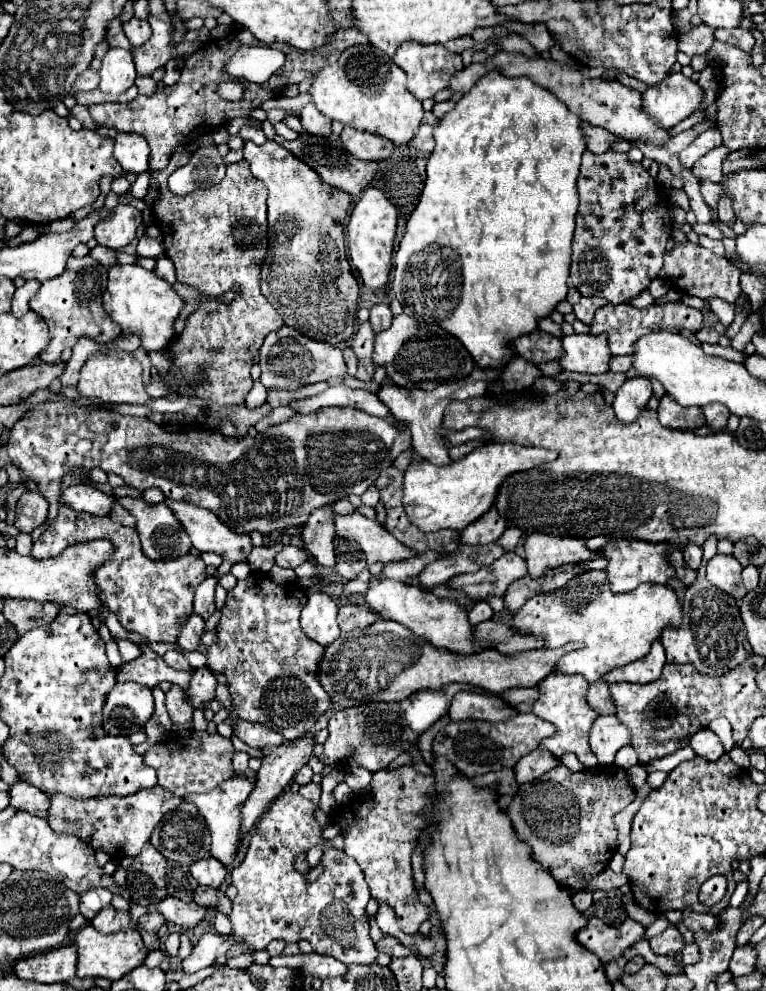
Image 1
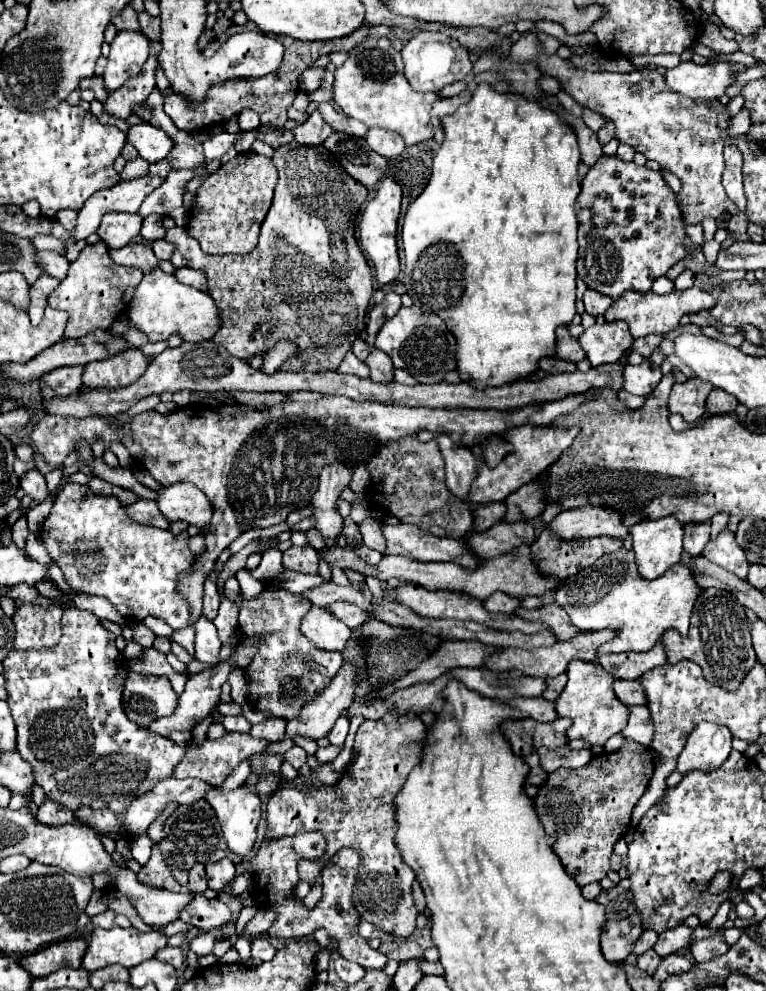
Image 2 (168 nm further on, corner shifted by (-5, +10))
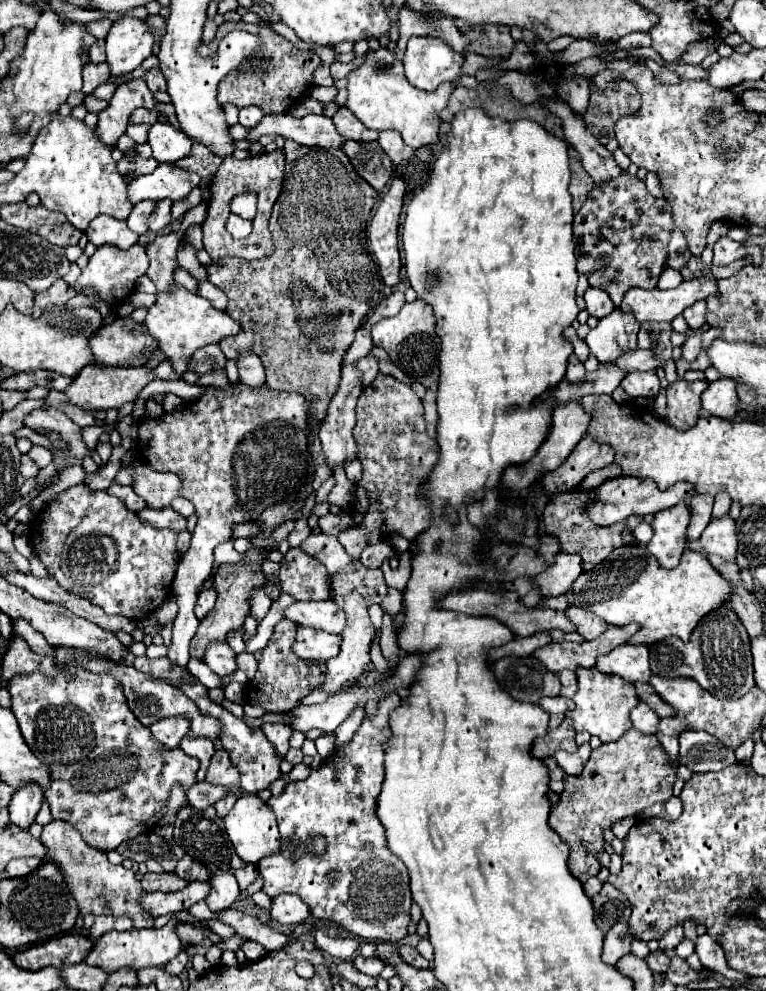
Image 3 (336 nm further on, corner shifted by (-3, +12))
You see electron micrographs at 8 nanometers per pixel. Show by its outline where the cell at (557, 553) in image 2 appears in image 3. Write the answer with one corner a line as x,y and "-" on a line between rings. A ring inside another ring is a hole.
562,492
556,500
548,502
546,508
544,508
544,514
542,514
542,520
544,520
544,530
548,536
554,536
560,544
560,550
566,552
566,554
578,554
582,556
582,568
584,570
592,570
596,564
600,564
614,548
618,546
624,546
620,534
624,528
630,528
634,530
642,518
640,516
632,516
616,526
610,526
610,528
600,528
600,526
594,526
588,516
584,514
584,504
586,504
586,496
588,492
580,492
580,494
570,494
570,492

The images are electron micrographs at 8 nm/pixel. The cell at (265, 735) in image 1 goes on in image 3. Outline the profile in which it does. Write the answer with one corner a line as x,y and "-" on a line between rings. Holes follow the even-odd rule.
262,724
260,726
262,728
262,732
266,734
266,738
274,744
274,748
276,748
276,752
280,754
280,756
284,756
286,752
288,752
288,738
290,738
290,734
292,734
292,728
290,726
286,726
286,724

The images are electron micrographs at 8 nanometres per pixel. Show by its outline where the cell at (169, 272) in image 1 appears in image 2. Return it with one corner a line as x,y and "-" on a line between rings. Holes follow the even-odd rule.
180,268
176,270
176,278
182,284
190,284
194,288
200,288
202,292
208,292
208,284
206,284
206,276
200,270
192,270
192,268

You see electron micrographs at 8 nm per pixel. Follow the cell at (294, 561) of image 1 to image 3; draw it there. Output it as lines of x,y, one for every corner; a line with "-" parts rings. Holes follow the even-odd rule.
290,548
280,560
282,590
296,600
328,600
328,572
310,554

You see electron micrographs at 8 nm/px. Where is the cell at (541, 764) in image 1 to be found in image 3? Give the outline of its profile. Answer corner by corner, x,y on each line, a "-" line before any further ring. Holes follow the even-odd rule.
584,744
584,746
580,746
574,754
570,754
570,752
566,752
566,750
558,750
558,752
554,754
554,760
558,762
560,768
564,768
566,774
578,776
578,774
582,772
584,764
586,764
588,758
590,758
590,752
592,752
590,744

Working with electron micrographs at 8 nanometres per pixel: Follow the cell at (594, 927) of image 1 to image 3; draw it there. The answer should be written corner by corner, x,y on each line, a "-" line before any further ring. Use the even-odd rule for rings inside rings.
616,922
604,938
604,950
602,950
602,960
606,964
616,964
622,956
630,954
630,944
634,936
630,936
628,924
626,922

